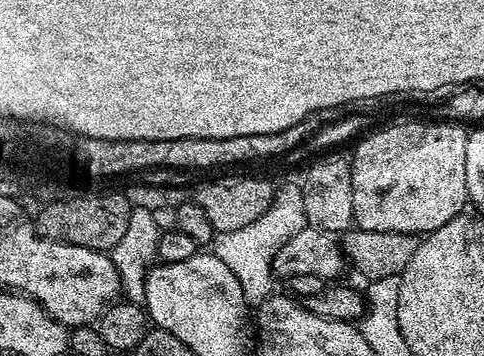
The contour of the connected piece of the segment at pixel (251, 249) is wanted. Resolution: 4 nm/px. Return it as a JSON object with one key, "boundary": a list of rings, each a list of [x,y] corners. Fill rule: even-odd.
{"boundary":[[[300,185],[285,186],[276,191],[273,196],[273,203],[269,210],[259,216],[247,228],[235,228],[235,232],[223,232],[217,234],[211,243],[212,253],[217,255],[231,272],[235,272],[235,280],[243,288],[243,296],[250,307],[256,308],[263,300],[267,300],[274,293],[275,275],[273,273],[273,257],[295,232],[299,232],[307,224],[305,209],[303,208],[303,196]]]}

